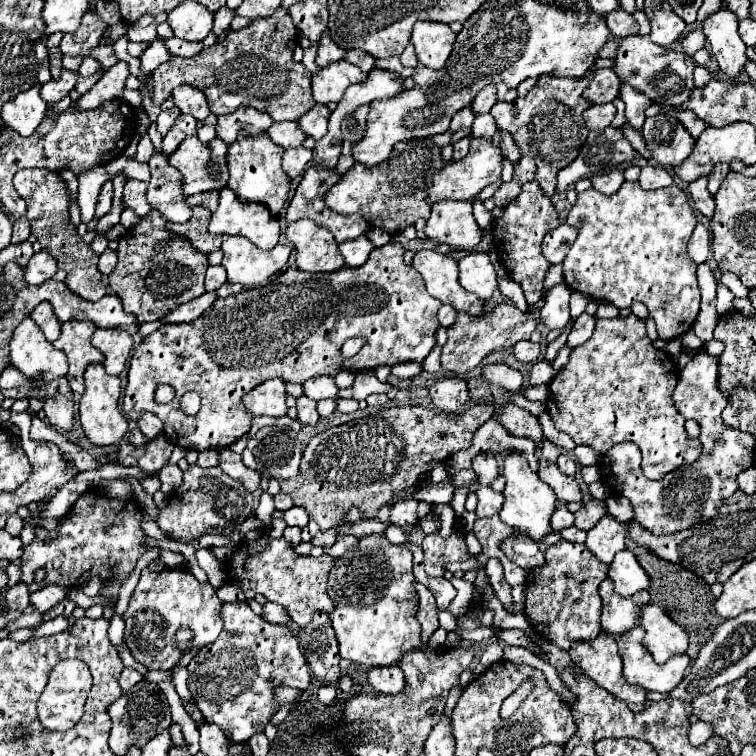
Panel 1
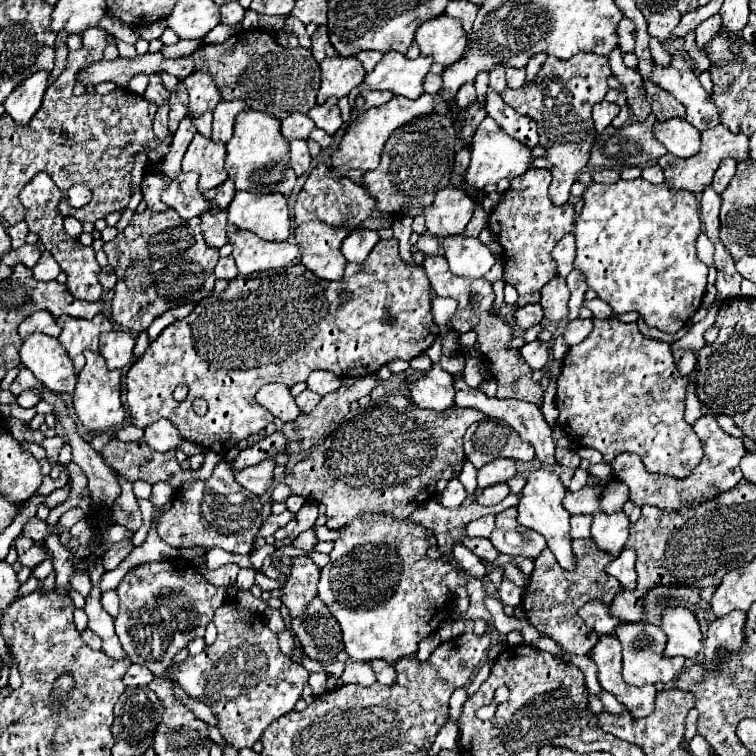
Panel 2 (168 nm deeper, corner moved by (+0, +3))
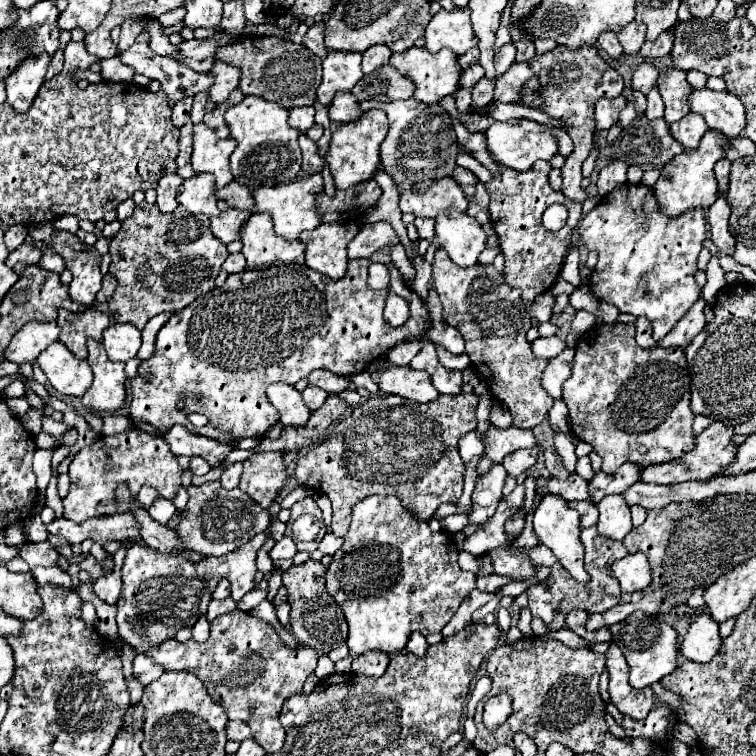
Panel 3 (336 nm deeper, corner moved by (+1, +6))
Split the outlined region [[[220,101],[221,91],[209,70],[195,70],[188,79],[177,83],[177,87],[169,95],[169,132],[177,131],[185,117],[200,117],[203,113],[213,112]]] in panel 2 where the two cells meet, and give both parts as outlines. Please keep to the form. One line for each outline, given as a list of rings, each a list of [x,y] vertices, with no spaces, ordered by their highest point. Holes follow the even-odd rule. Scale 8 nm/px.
[[[195,70],[183,85],[189,94],[189,116],[200,117],[203,113],[213,112],[220,101],[222,101],[221,91],[213,81],[213,76],[209,70]]]
[[[183,82],[177,83],[177,87],[171,91],[168,103],[170,106],[168,129],[169,132],[175,132],[177,131],[181,120],[189,116],[189,94],[183,85]]]

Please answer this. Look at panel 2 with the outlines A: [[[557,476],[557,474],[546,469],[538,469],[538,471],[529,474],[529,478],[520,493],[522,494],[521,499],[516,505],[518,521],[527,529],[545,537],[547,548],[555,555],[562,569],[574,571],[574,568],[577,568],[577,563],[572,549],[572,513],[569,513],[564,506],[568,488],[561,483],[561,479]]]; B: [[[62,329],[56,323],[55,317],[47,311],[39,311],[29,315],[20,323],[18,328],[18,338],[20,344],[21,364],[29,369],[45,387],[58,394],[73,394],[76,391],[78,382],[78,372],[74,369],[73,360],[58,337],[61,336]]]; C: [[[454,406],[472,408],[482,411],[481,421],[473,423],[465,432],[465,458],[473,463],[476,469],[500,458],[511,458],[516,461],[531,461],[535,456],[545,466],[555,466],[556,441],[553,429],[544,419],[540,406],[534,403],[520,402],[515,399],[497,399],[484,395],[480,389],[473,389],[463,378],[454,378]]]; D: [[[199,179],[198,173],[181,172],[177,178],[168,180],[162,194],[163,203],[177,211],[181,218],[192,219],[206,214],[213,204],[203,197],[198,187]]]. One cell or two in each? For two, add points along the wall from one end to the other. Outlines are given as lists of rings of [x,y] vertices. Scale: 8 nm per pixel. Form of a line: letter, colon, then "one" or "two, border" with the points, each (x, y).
A: one
B: two, border (57, 338), (49, 334), (36, 332), (31, 333), (21, 343)
C: two, border (484, 416), (488, 415), (504, 420), (533, 447), (536, 455)
D: one

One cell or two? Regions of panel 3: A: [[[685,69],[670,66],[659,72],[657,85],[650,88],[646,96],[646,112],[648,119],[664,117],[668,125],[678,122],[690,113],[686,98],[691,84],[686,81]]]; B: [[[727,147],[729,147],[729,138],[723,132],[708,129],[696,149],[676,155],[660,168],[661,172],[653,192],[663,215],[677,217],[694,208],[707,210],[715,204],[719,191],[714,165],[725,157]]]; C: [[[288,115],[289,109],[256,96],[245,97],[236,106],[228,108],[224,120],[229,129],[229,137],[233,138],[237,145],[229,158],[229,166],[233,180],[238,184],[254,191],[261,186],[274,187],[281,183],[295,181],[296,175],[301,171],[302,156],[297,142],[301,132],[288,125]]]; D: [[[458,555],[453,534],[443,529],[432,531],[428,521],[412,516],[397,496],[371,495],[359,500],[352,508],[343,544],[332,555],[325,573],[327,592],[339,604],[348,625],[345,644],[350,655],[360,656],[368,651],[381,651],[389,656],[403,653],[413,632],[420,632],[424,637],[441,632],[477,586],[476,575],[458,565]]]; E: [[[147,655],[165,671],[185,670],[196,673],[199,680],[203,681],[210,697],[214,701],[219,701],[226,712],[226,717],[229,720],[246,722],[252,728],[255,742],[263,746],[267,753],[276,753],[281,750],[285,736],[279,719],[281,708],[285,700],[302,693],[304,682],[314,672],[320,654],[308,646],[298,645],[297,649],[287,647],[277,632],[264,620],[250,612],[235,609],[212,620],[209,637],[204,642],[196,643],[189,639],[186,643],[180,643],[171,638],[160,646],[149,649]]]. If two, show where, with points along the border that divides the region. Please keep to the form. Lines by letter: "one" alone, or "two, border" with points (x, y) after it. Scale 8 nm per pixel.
A: two, border (657, 85), (657, 90), (664, 104), (664, 116)
B: one
C: one
D: one
E: one

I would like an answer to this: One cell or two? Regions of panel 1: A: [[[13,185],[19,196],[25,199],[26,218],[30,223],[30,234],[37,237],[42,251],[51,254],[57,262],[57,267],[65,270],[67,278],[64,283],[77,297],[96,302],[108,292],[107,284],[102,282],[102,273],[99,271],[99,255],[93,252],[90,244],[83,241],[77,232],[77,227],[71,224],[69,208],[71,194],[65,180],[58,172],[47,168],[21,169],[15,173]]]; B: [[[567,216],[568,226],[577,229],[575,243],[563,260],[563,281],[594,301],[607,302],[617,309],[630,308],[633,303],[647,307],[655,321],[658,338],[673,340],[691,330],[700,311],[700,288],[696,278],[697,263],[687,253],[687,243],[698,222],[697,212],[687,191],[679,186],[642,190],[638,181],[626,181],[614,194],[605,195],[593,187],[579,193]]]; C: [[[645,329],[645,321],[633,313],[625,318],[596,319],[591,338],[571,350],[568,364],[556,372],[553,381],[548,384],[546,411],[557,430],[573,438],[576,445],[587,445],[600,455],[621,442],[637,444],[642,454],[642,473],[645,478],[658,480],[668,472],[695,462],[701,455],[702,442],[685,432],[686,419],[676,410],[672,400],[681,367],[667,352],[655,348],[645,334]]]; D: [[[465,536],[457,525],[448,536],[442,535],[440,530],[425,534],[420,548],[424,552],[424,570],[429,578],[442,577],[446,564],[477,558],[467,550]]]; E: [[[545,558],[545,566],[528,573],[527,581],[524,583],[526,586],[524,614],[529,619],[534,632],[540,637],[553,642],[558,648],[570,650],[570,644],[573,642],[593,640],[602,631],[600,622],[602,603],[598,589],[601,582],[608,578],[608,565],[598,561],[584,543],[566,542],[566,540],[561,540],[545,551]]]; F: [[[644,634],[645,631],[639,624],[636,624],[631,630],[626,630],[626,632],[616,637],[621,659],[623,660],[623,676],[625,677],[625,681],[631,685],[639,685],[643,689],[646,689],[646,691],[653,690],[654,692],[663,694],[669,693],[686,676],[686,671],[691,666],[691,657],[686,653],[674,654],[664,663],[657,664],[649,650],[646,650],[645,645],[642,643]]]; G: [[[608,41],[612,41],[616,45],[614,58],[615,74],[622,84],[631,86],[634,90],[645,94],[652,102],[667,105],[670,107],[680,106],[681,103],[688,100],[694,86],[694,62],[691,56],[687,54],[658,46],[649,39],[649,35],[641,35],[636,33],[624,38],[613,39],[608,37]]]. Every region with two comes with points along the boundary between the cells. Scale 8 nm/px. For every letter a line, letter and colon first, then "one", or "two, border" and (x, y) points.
A: one
B: one
C: one
D: one
E: one
F: one
G: one

